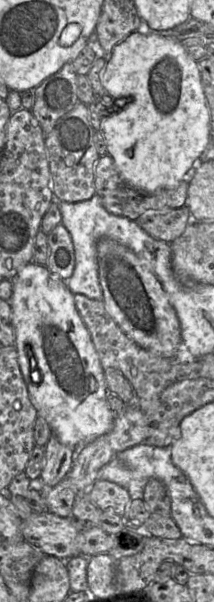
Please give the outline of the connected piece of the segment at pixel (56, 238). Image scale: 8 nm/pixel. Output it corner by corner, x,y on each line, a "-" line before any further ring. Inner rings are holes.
63,224
57,225
48,235
47,269
62,280
69,279
75,267
74,247
71,235

